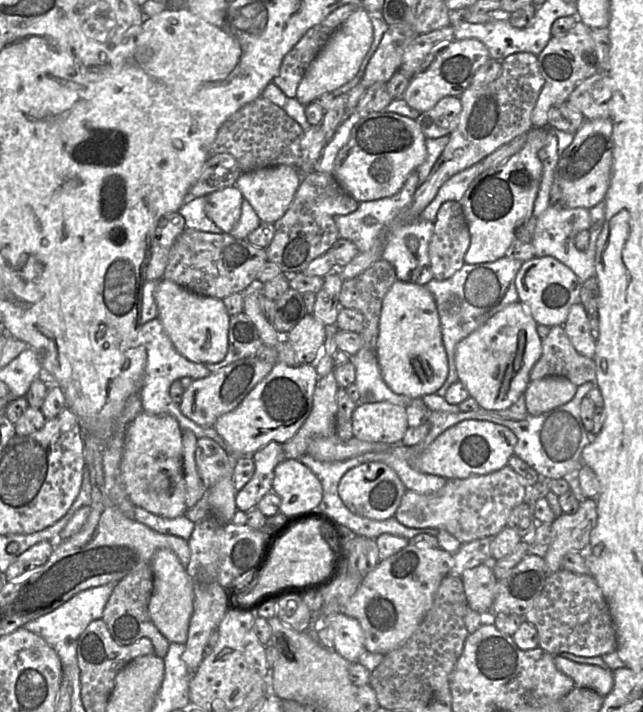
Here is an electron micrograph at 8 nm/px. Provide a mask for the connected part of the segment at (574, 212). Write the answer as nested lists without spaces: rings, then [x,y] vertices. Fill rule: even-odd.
[[[549,205],[537,217],[536,227],[531,243],[535,248],[536,257],[551,256],[563,263],[578,277],[581,282],[595,276],[595,258],[588,257],[588,248],[580,251],[575,245],[576,235],[583,230],[589,230],[591,218],[587,208],[567,208],[564,206]]]

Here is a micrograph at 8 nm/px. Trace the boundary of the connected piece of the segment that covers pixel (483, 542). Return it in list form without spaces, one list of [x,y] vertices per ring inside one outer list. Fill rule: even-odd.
[[[486,537],[462,544],[459,550],[453,554],[454,566],[449,575],[461,578],[462,573],[467,569],[484,563],[492,563],[491,541],[492,537]]]

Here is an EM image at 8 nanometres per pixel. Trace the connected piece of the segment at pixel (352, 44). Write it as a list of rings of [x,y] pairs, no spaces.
[[[357,8],[329,37],[300,81],[295,98],[306,106],[325,93],[332,93],[357,74],[373,41],[373,27],[368,12]]]

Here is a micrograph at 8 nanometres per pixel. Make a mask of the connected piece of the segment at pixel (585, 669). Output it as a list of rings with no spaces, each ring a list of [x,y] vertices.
[[[554,655],[556,667],[573,679],[576,687],[589,688],[599,695],[606,696],[614,686],[612,670],[596,665],[577,663],[561,655]]]

